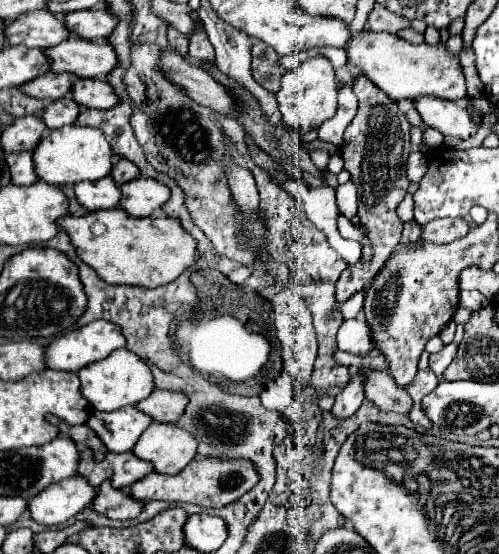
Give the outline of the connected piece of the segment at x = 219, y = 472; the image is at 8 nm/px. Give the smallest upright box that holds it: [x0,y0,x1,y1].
[130,457,260,507]

